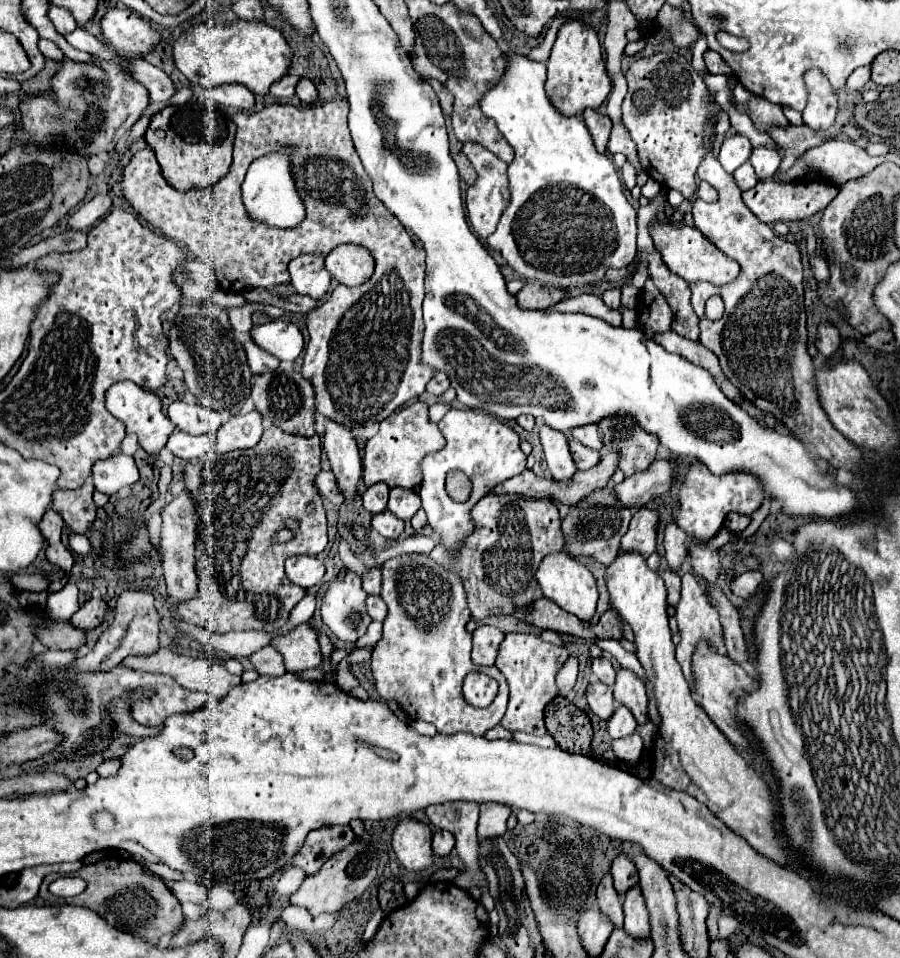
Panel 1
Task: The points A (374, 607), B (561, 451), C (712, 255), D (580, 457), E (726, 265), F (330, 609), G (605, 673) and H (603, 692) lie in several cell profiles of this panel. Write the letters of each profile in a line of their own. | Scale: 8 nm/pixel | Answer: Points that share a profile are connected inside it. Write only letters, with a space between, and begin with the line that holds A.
A
B
C E
D
F
G
H

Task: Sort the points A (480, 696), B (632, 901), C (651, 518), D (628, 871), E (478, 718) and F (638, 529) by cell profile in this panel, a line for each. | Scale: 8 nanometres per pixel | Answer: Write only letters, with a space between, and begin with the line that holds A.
A
B
C F
D
E

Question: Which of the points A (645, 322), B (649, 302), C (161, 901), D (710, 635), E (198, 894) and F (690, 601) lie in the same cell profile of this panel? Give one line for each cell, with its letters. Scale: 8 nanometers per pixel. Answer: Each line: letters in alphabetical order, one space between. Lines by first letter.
A B
C
D F
E

